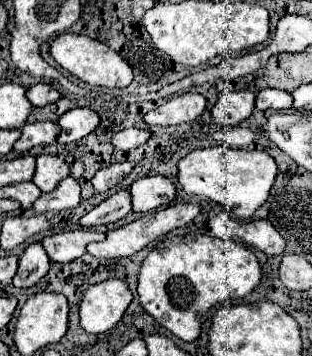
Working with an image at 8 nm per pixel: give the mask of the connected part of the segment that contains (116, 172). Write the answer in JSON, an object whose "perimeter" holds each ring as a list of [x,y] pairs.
{"perimeter":[[[124,161],[124,163],[114,163],[110,167],[104,167],[100,169],[94,179],[92,179],[92,185],[98,193],[106,193],[110,189],[114,189],[116,185],[120,185],[124,181],[124,177],[132,171],[132,163]]]}

